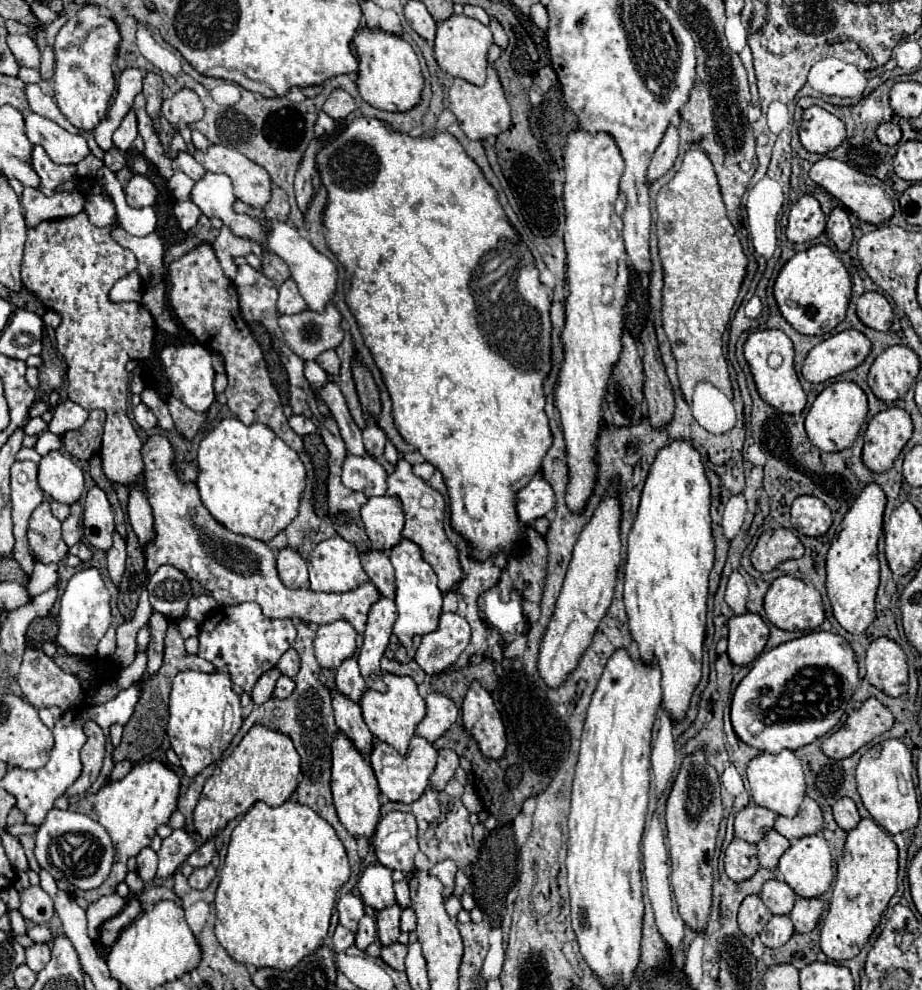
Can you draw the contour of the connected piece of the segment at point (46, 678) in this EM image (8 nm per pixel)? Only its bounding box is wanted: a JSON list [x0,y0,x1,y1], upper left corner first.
[17,645,83,711]

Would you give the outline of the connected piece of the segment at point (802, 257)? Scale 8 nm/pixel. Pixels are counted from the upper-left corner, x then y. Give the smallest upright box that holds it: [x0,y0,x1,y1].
[773,245,851,335]

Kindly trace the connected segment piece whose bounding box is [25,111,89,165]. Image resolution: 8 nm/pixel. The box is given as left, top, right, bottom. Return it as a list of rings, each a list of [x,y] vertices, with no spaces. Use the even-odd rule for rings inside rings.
[[[33,111],[25,115],[25,133],[33,145],[41,145],[51,161],[59,165],[79,163],[83,157],[89,155],[87,141],[81,135],[73,135]]]

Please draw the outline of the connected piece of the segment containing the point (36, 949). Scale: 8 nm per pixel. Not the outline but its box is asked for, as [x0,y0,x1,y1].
[25,943,51,973]

